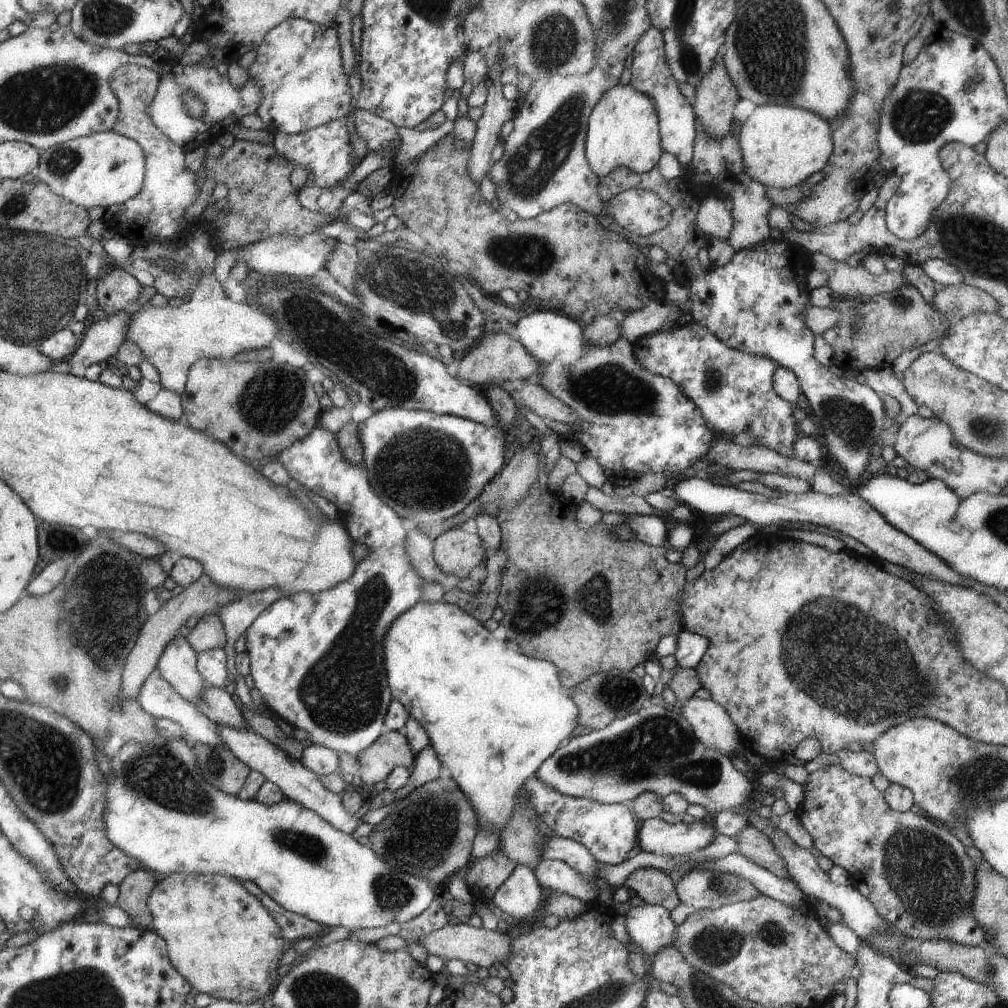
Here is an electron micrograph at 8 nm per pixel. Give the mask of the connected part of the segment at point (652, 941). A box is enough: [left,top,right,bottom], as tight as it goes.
[624,902,677,956]

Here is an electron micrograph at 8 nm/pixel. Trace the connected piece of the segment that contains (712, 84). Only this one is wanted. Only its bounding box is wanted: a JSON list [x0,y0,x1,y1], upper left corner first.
[692,58,739,139]

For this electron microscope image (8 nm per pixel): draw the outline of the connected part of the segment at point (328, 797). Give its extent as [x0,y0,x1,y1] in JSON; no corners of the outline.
[216,725,361,834]

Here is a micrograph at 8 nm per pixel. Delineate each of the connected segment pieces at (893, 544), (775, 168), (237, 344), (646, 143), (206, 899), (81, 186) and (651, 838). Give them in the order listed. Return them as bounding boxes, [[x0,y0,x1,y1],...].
[[673,474,1001,604],[738,105,831,189],[126,275,277,395],[585,84,662,177],[146,873,285,1004],[37,131,145,210],[638,817,717,855]]

